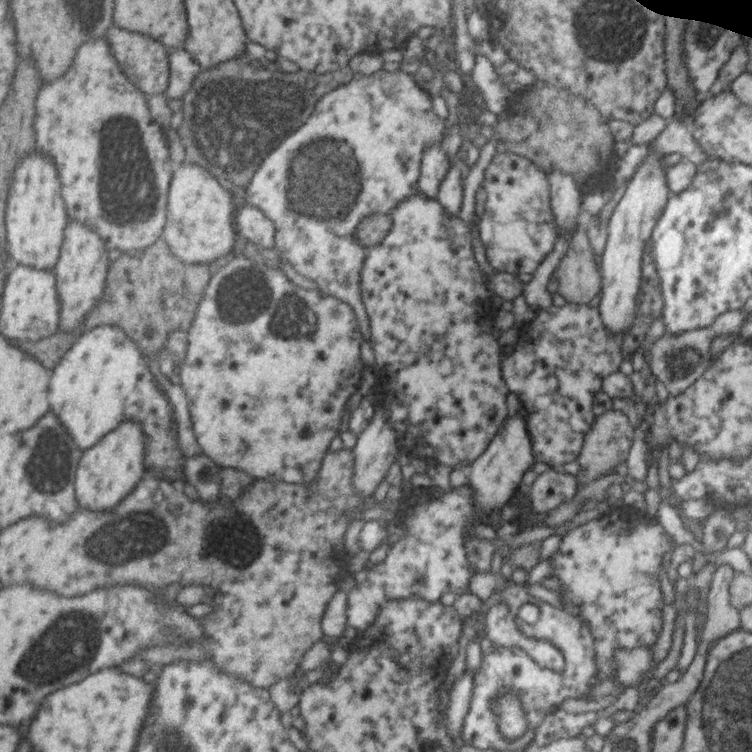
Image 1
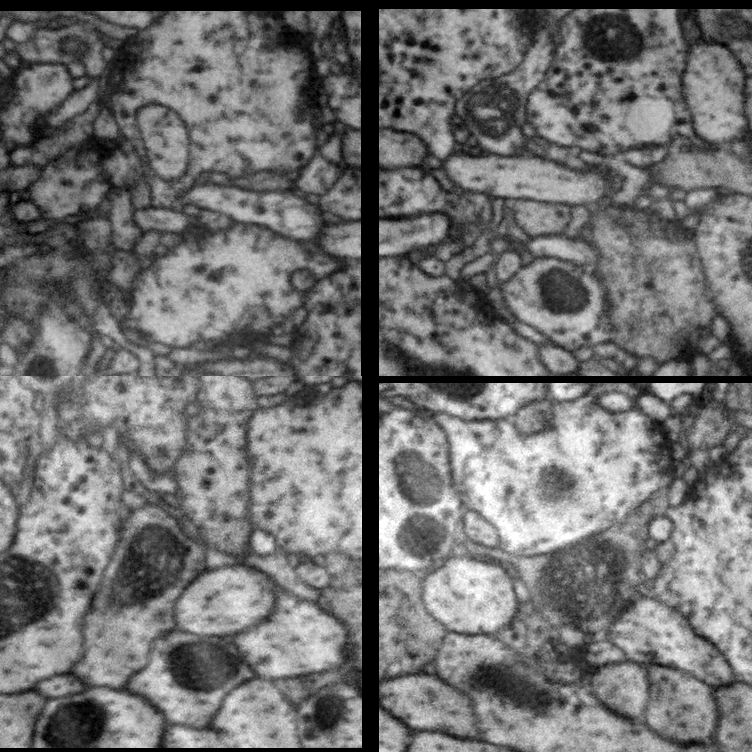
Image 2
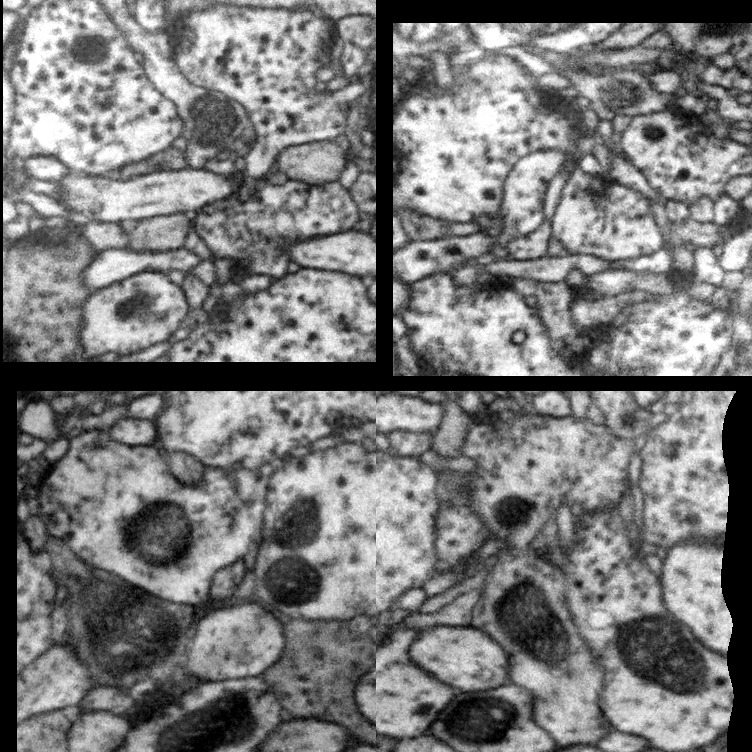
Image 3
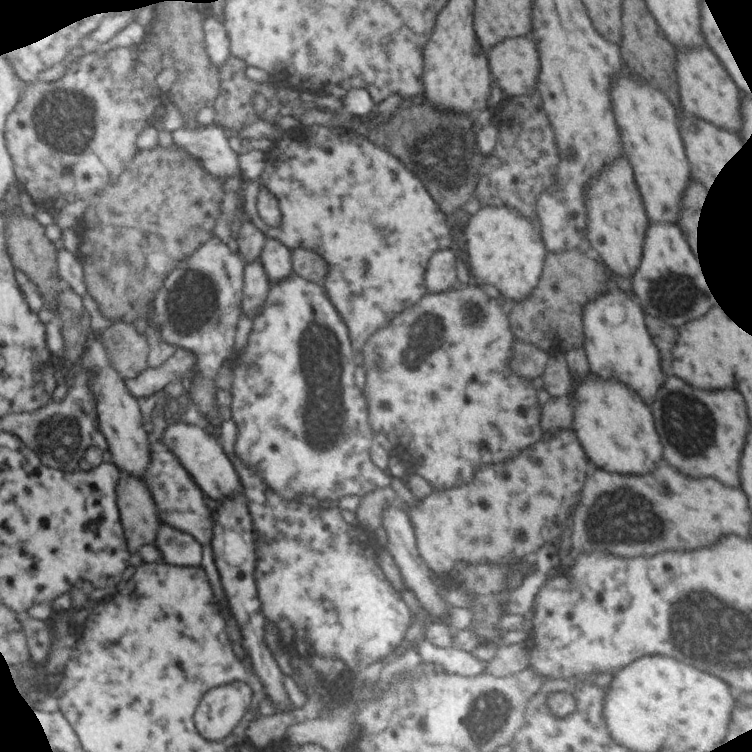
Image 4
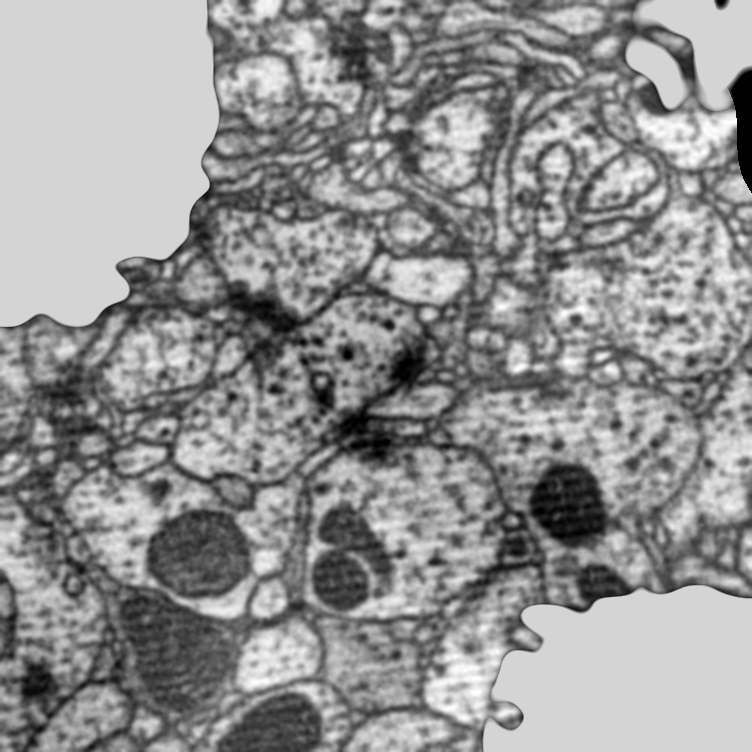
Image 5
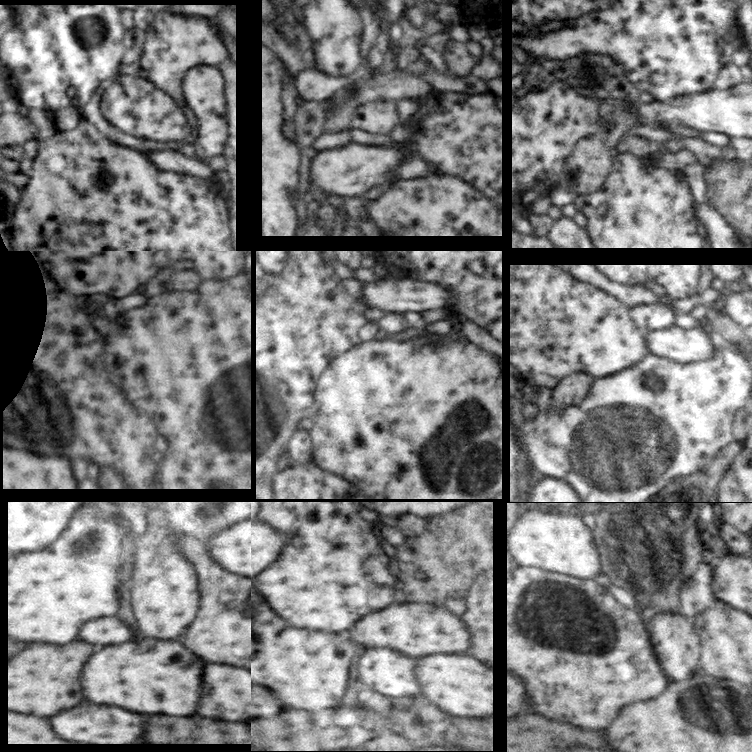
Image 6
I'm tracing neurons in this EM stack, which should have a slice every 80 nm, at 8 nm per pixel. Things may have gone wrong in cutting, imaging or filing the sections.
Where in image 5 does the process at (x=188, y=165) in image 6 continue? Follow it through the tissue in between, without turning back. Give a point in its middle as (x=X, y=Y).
(x=607, y=233)

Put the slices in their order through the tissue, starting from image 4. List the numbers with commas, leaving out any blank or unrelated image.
4, 2, 3, 1, 5, 6

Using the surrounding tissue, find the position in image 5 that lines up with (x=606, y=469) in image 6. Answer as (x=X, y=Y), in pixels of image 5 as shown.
(x=217, y=575)

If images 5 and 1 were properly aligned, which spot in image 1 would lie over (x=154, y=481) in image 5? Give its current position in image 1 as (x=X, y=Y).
(x=407, y=163)

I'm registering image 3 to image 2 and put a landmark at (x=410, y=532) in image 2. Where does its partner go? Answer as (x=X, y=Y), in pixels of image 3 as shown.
(x=302, y=579)

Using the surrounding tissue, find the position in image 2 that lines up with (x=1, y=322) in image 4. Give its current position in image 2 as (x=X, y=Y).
(x=627, y=114)

